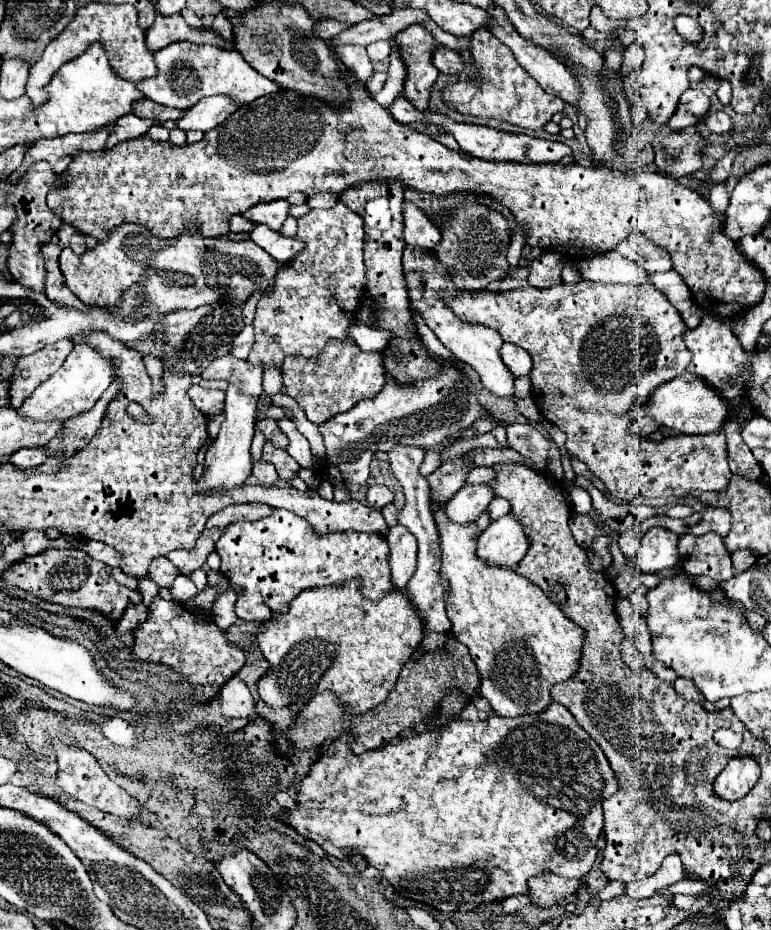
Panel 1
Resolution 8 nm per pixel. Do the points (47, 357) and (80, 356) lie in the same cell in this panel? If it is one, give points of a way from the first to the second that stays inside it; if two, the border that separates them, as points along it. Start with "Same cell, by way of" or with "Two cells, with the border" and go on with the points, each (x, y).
Two cells, with the border (21, 405), (43, 381), (49, 379), (53, 373), (56, 373), (63, 366), (65, 359), (74, 349), (74, 344)

